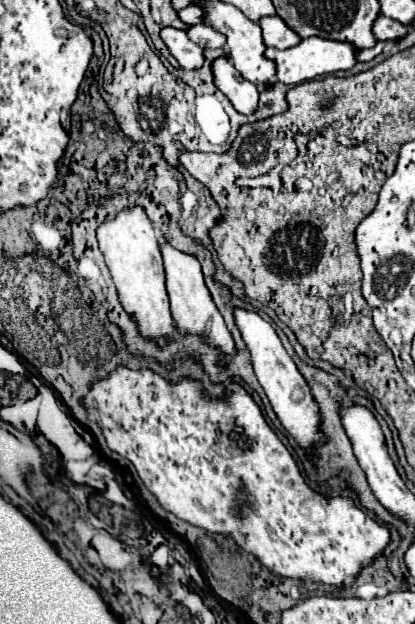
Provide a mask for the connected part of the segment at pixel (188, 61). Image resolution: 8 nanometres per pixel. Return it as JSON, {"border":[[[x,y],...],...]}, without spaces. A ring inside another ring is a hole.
{"border":[[[167,26],[161,30],[161,38],[167,44],[169,52],[177,58],[177,62],[183,70],[199,70],[203,66],[203,62],[205,62],[203,48],[197,46],[195,42],[191,42],[183,30]]]}

